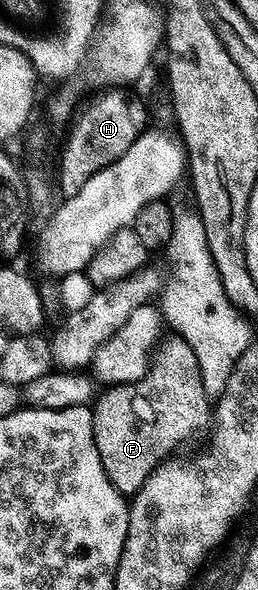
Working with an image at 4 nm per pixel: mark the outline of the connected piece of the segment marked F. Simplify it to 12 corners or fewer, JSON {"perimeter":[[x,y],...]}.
{"perimeter":[[161,339],[148,373],[92,408],[108,480],[135,494],[210,424],[194,350]]}

